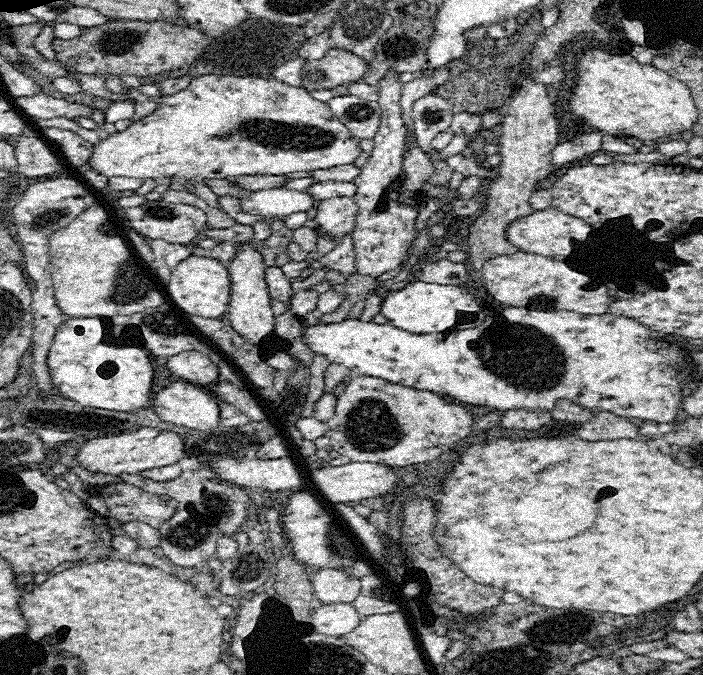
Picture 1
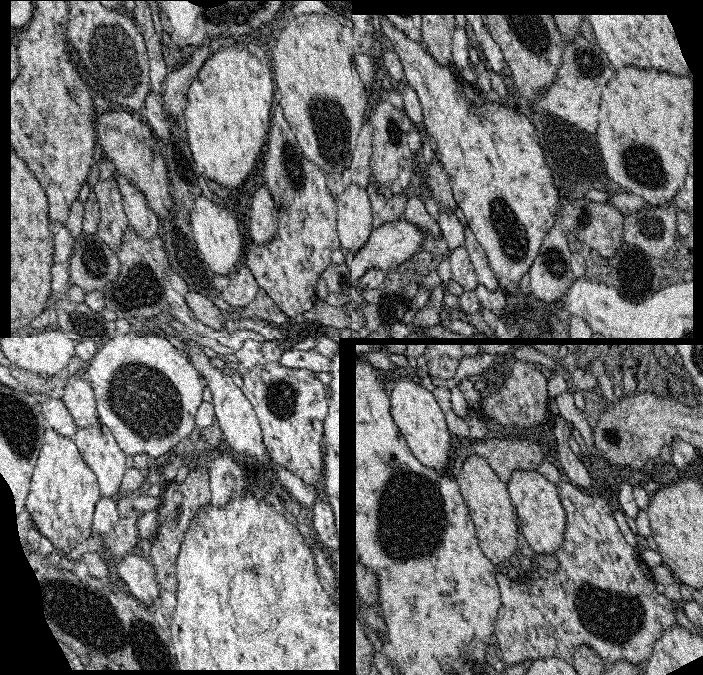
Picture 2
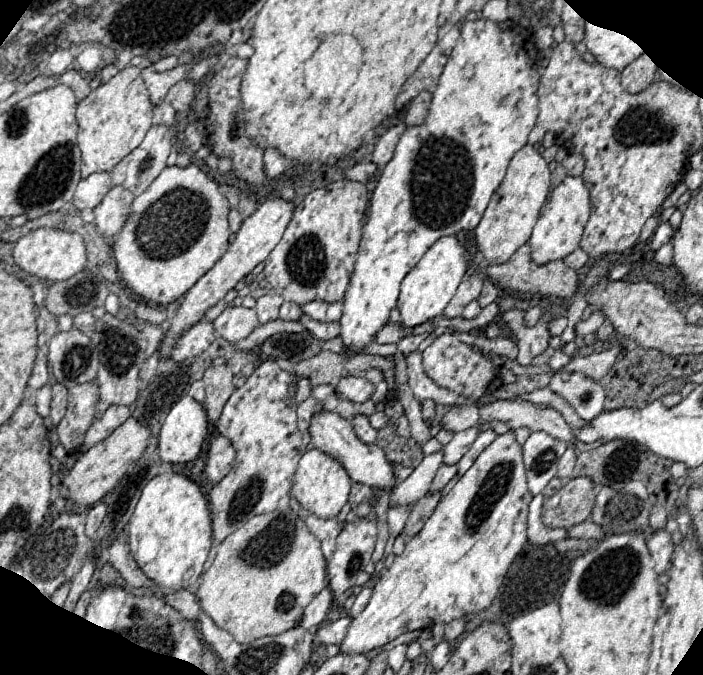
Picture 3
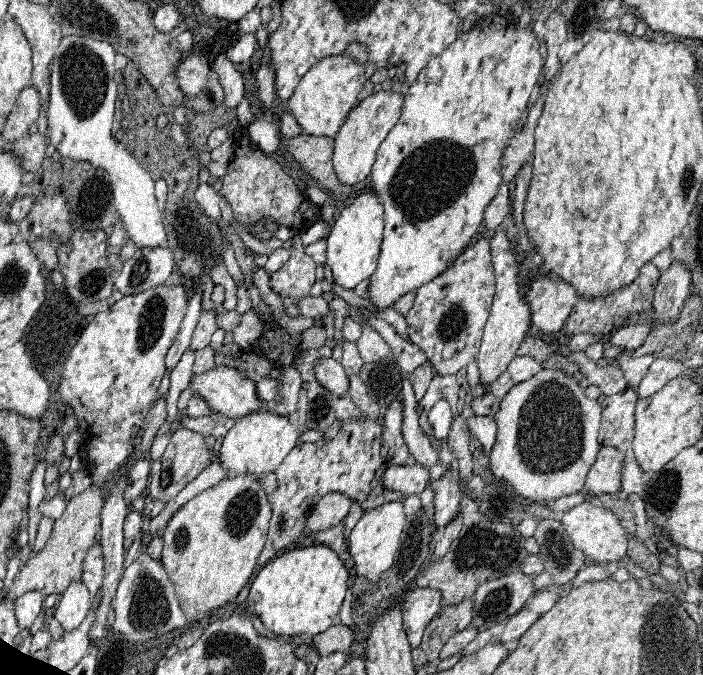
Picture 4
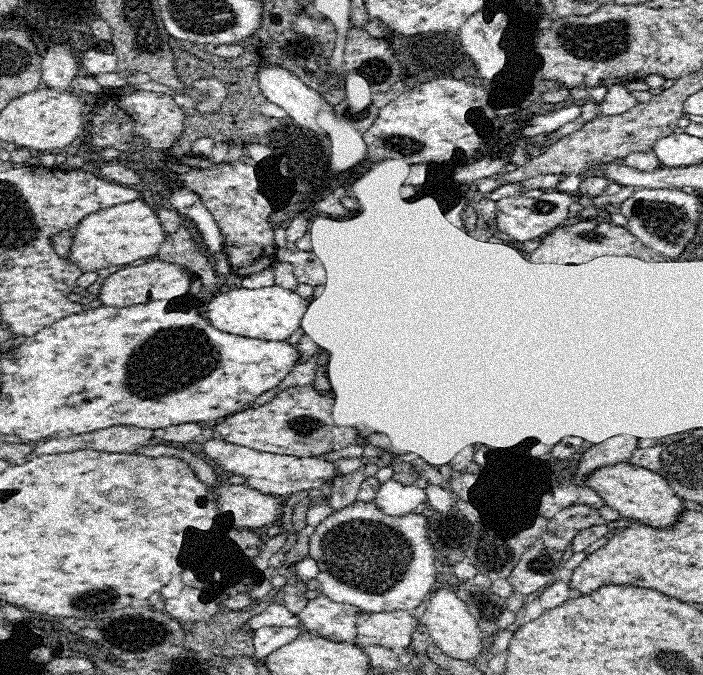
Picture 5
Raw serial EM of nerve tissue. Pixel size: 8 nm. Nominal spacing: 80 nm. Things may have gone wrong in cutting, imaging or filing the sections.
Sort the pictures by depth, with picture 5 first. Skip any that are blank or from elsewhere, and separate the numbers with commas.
5, 4, 2, 3, 1

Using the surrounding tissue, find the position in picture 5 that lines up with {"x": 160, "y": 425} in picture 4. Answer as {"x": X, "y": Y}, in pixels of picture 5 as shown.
{"x": 494, "y": 183}

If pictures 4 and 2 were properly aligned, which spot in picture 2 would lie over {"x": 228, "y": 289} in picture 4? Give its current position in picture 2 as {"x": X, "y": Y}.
{"x": 467, "y": 311}

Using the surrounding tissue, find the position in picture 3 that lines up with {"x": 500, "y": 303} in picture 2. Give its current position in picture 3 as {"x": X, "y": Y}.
{"x": 498, "y": 421}

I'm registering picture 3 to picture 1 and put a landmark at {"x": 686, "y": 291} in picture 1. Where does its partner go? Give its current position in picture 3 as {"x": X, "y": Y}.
{"x": 586, "y": 90}

